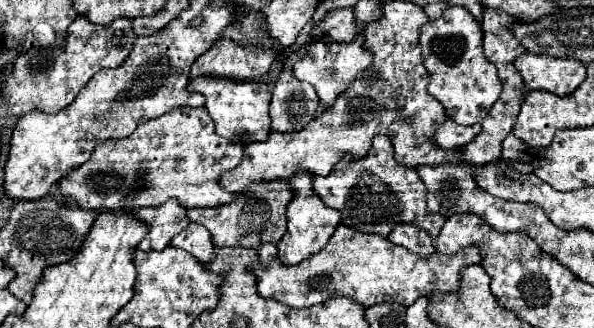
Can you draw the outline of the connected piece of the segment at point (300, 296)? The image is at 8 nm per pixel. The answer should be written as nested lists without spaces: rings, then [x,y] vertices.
[[[337,225],[325,249],[301,261],[299,265],[283,265],[275,259],[269,269],[263,269],[259,263],[253,269],[259,293],[293,309],[313,307],[335,295],[355,299],[363,307],[385,301],[395,301],[409,307],[413,301],[417,301],[417,297],[429,295],[433,291],[457,291],[461,287],[461,271],[469,265],[481,265],[481,261],[479,245],[469,245],[455,255],[443,255],[435,251],[423,259],[401,245],[381,239],[379,235],[367,235],[345,225]]]

